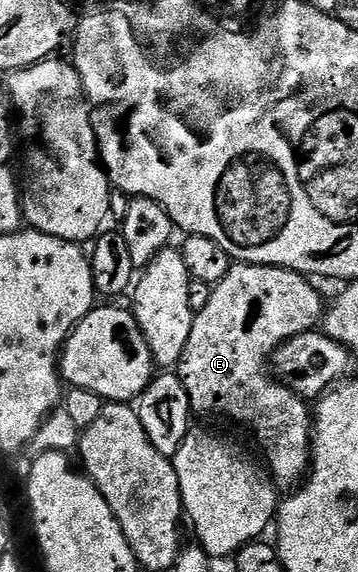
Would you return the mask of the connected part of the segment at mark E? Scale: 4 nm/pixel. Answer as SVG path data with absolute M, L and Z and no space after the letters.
M249 262L232 265L228 275L212 287L210 304L194 315L190 340L186 340L178 367L186 396L190 396L193 415L229 414L234 421L249 426L268 457L267 469L272 481L284 492L299 487L309 473L314 418L305 399L276 381L270 363L273 352L288 338L321 325L326 302L308 282L311 281L305 275L283 270L280 266L252 266Z

